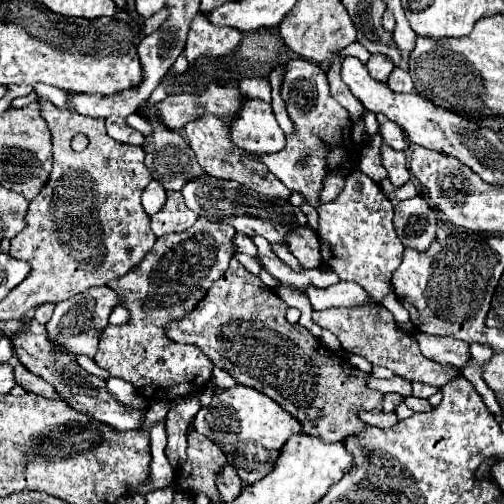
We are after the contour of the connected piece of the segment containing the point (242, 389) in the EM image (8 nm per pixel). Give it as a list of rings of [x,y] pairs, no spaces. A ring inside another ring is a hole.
[[[235,385],[231,389],[215,393],[209,407],[203,407],[195,415],[193,429],[215,441],[225,453],[227,461],[235,467],[239,479],[243,483],[251,483],[271,471],[283,443],[291,435],[299,433],[301,425],[267,395],[245,385]]]

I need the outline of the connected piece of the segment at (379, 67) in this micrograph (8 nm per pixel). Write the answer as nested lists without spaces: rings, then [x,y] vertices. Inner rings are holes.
[[[371,55],[365,65],[367,65],[367,69],[369,69],[369,75],[371,75],[373,79],[381,81],[381,83],[387,83],[389,73],[391,73],[393,67],[395,67],[395,65],[391,63],[391,59],[387,59],[385,55]]]

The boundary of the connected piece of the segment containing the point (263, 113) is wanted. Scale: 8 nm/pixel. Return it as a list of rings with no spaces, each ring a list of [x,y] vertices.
[[[245,99],[229,131],[231,141],[245,153],[277,153],[285,143],[285,133],[275,123],[271,105],[261,99]]]

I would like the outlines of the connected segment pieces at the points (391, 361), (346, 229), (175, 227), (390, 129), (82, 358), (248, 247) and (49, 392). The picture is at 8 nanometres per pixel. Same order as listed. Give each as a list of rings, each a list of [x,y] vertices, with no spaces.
[[[381,305],[337,307],[337,309],[331,307],[331,309],[325,309],[325,311],[313,311],[313,323],[317,323],[319,327],[331,331],[339,339],[343,351],[365,357],[371,365],[387,367],[395,375],[399,375],[399,377],[403,377],[407,381],[421,381],[421,383],[427,383],[427,385],[443,387],[455,375],[459,375],[459,371],[455,371],[455,369],[451,369],[447,365],[431,363],[431,359],[425,359],[421,355],[419,345],[415,343],[415,339],[401,333],[395,327],[393,315]]]
[[[361,171],[345,179],[345,187],[335,201],[317,207],[319,227],[317,237],[321,243],[321,261],[327,269],[335,271],[341,281],[359,283],[377,303],[391,291],[391,275],[403,255],[393,229],[393,205],[383,195],[381,187]]]
[[[167,191],[165,205],[151,215],[151,231],[161,237],[167,233],[177,233],[189,229],[197,221],[197,215],[187,209],[183,195],[179,191]]]
[[[377,115],[377,121],[379,121],[379,133],[383,137],[383,141],[393,147],[395,151],[403,151],[405,149],[405,137],[403,137],[403,131],[397,123],[389,121],[385,115]]]
[[[79,355],[79,357],[77,357],[77,363],[79,363],[87,373],[97,375],[97,377],[101,377],[101,379],[109,379],[109,371],[101,369],[101,367],[95,363],[95,359],[89,359],[87,355]]]
[[[235,233],[235,237],[233,237],[233,243],[237,245],[237,251],[239,251],[239,253],[245,253],[245,255],[251,255],[251,257],[255,257],[255,243],[251,241],[251,237],[247,237],[247,235],[241,235],[241,233]]]
[[[15,363],[15,379],[17,379],[17,385],[27,389],[29,393],[41,395],[45,399],[59,399],[59,395],[53,391],[53,387],[47,381],[39,379],[37,375],[31,375],[27,369],[19,367],[19,363]]]

